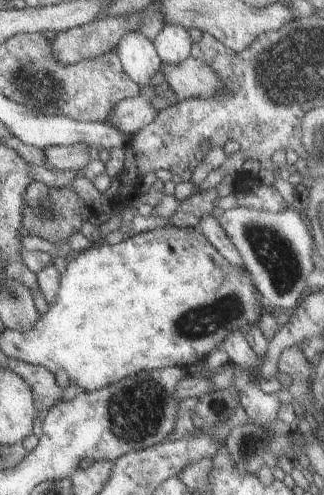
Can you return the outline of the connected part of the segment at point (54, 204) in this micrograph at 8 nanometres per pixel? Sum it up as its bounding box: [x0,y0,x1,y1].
[18,181,92,243]

